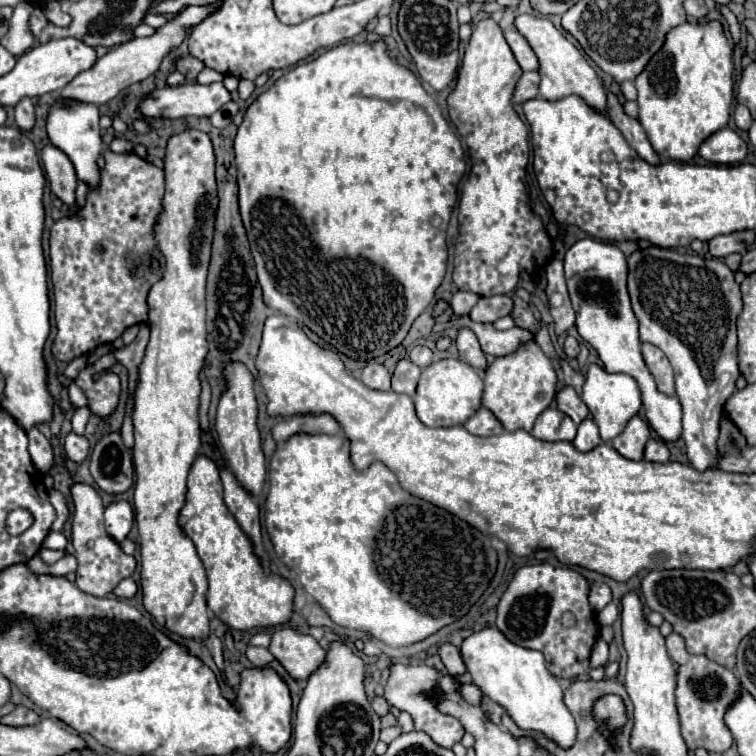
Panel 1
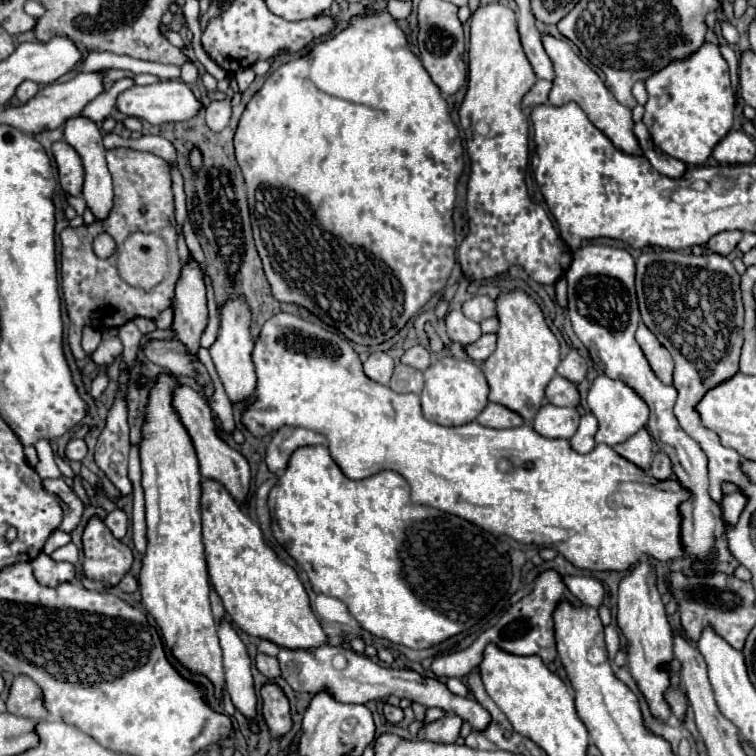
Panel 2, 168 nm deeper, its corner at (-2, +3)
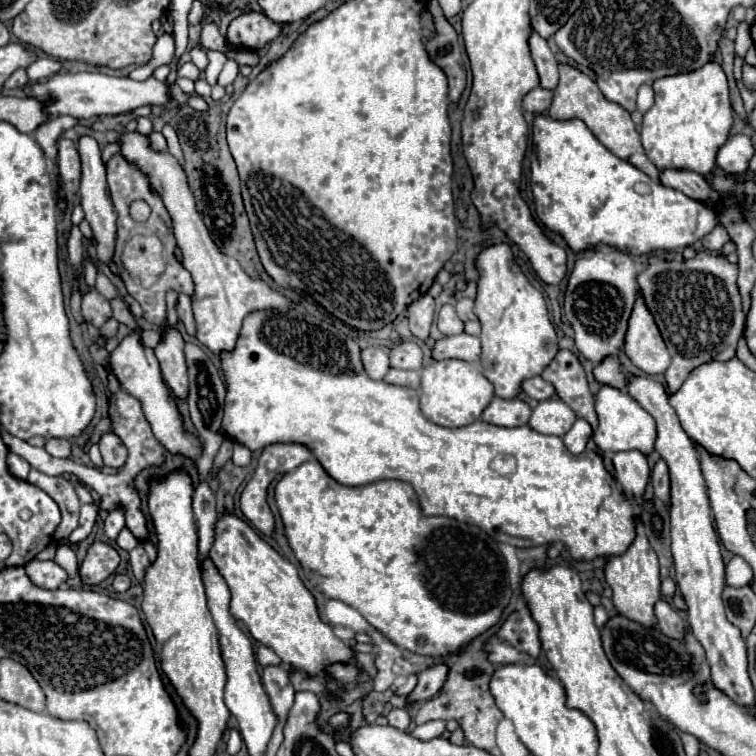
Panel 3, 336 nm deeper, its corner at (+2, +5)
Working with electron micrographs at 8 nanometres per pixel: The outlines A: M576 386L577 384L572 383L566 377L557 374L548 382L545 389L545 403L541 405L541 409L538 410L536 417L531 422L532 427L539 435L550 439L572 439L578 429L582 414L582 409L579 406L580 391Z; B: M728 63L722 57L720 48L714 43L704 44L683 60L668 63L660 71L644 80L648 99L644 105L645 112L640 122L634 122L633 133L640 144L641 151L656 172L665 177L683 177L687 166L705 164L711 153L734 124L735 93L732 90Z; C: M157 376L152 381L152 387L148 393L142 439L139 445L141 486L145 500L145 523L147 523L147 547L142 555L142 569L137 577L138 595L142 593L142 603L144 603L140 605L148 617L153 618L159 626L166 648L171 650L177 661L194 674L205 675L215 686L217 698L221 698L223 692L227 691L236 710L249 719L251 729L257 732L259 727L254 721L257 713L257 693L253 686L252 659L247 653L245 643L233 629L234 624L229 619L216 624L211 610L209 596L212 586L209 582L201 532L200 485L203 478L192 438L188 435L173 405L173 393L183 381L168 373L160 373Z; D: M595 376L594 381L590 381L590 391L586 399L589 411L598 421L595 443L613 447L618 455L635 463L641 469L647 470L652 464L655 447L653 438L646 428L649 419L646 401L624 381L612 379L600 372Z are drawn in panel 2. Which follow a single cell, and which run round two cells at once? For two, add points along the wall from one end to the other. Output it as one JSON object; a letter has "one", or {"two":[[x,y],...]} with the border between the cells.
{"A":{"two":[[545,403],[549,402],[559,406],[579,408]]},"B":{"two":[[641,119],[651,140],[663,152],[682,160],[687,165]]},"C":{"two":[[217,624],[216,634],[222,655],[224,690]]},"D":{"two":[[645,428],[639,428],[628,438],[612,446]]}}

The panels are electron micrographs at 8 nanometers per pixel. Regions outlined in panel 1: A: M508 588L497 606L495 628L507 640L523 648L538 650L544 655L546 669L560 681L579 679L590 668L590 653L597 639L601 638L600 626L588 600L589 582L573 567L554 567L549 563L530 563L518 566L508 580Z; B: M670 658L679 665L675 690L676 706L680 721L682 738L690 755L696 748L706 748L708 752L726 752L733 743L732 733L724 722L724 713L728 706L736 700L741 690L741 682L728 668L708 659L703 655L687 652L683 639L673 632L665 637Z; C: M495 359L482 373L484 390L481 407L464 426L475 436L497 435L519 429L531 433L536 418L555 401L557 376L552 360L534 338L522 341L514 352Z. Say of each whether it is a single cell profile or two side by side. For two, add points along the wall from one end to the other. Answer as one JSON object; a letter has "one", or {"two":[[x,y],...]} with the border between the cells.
{"A":"one","B":"one","C":{"two":[[481,406],[487,407],[503,425],[505,430]]}}

